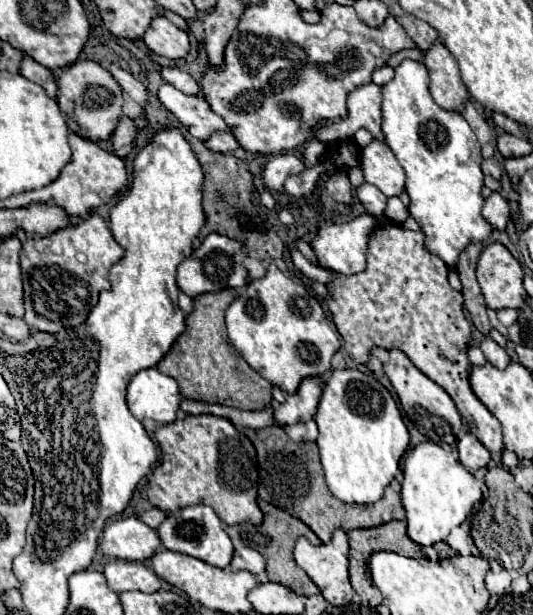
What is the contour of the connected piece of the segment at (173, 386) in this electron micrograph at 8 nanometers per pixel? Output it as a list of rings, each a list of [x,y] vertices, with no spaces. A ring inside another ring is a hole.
[[[150,367],[132,377],[126,399],[136,419],[172,423],[176,419],[182,395],[178,391],[178,383],[170,375]]]

